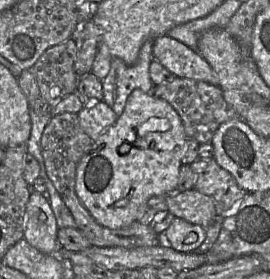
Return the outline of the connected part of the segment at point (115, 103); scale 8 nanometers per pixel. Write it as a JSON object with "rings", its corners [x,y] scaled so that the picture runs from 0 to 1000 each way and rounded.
{"rings":[[[544,143],[522,168],[511,211],[489,237],[463,229],[441,208],[415,208],[396,272],[374,287],[381,362],[404,376],[441,419],[459,391],[478,341],[500,319],[563,333],[570,301],[556,280],[552,237],[574,215],[563,190],[567,143]]]}

